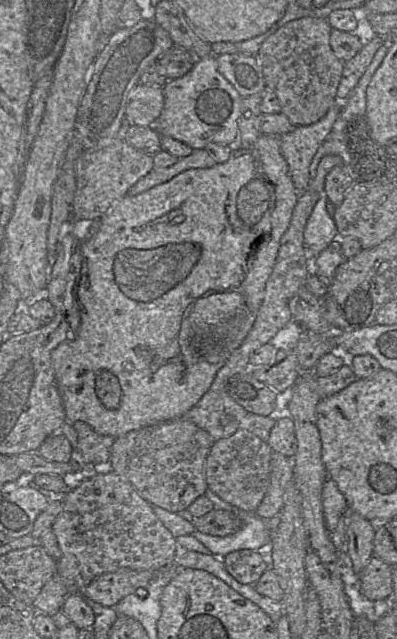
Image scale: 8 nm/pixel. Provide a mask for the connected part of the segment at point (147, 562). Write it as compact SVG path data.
M111 463L64 496L64 509L52 525L62 556L58 575L71 592L79 592L100 575L121 568L159 571L172 564L180 552L177 538L125 478L111 470Z

